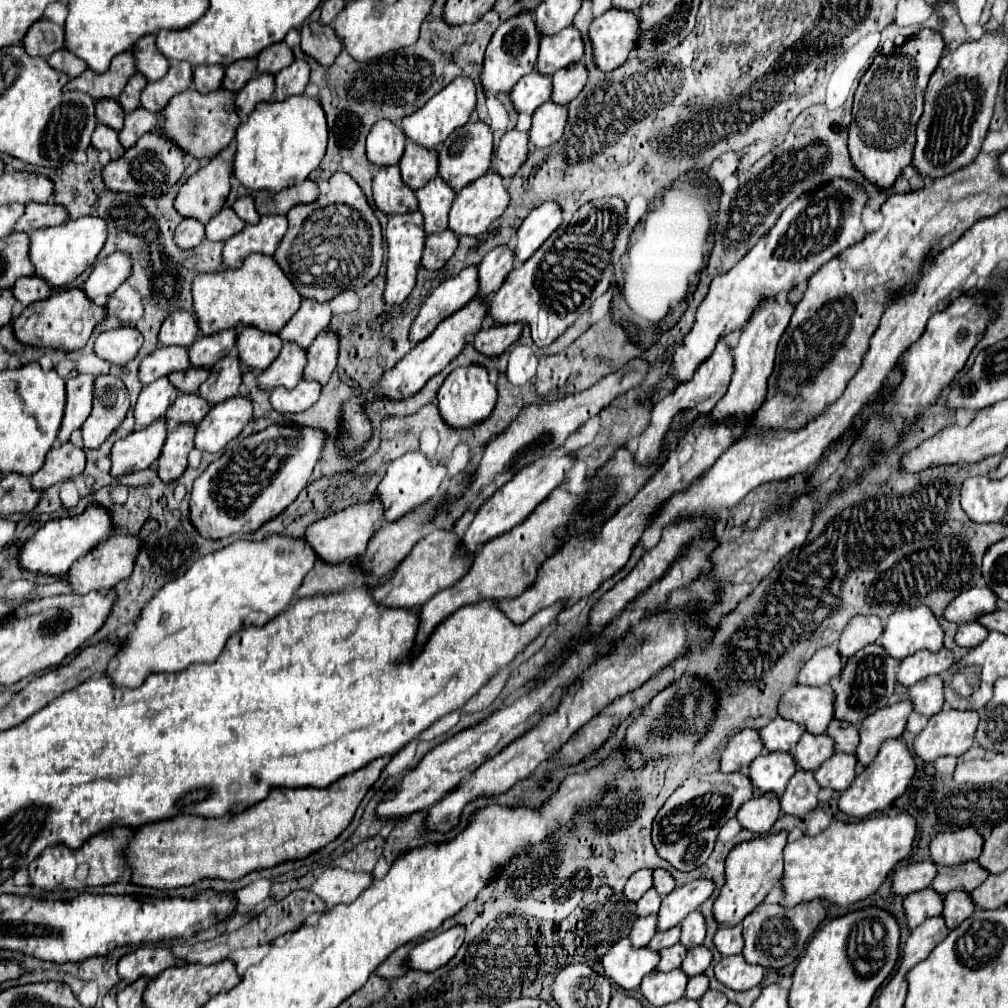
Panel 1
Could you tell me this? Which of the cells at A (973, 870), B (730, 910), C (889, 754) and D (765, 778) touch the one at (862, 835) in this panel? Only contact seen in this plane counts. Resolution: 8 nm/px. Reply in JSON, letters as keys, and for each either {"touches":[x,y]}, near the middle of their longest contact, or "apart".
{"A":"apart","B":{"touches":[783,862]},"C":{"touches":[865,817]},"D":"apart"}

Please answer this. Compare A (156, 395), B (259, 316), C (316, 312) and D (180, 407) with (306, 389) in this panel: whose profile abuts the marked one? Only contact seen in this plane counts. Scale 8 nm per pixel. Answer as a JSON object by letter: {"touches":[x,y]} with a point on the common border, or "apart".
{"A":"apart","B":"apart","C":"apart","D":"apart"}

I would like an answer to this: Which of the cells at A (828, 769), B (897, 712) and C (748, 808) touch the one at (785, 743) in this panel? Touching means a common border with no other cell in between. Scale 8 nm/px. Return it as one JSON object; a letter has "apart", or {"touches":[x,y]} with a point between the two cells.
{"A":"apart","B":"apart","C":"apart"}

